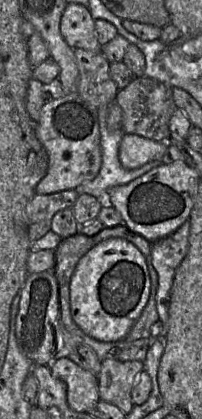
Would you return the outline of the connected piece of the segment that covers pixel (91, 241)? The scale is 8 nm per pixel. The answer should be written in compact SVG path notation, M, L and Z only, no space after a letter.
M103 229L93 236L76 233L73 236L62 239L54 250L54 273L58 282L59 308L62 310L61 329L70 334L83 335L78 325L74 322L70 308L70 283L72 275L79 260L93 247L110 238L126 238L124 229Z

